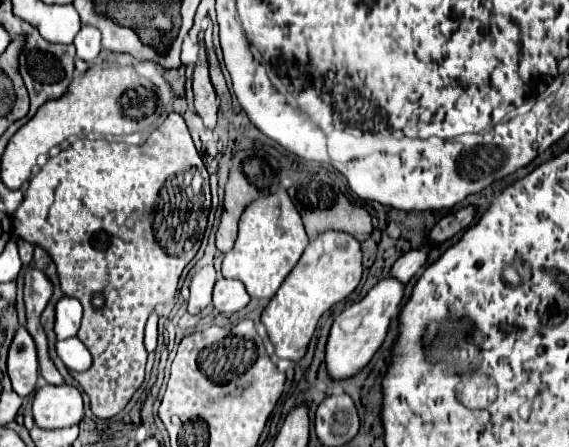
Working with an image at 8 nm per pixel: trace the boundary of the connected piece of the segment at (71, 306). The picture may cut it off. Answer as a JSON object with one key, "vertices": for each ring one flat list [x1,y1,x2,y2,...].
{"vertices":[[61,297,55,305,55,335,65,340,77,335,83,316,81,303,75,297]]}

